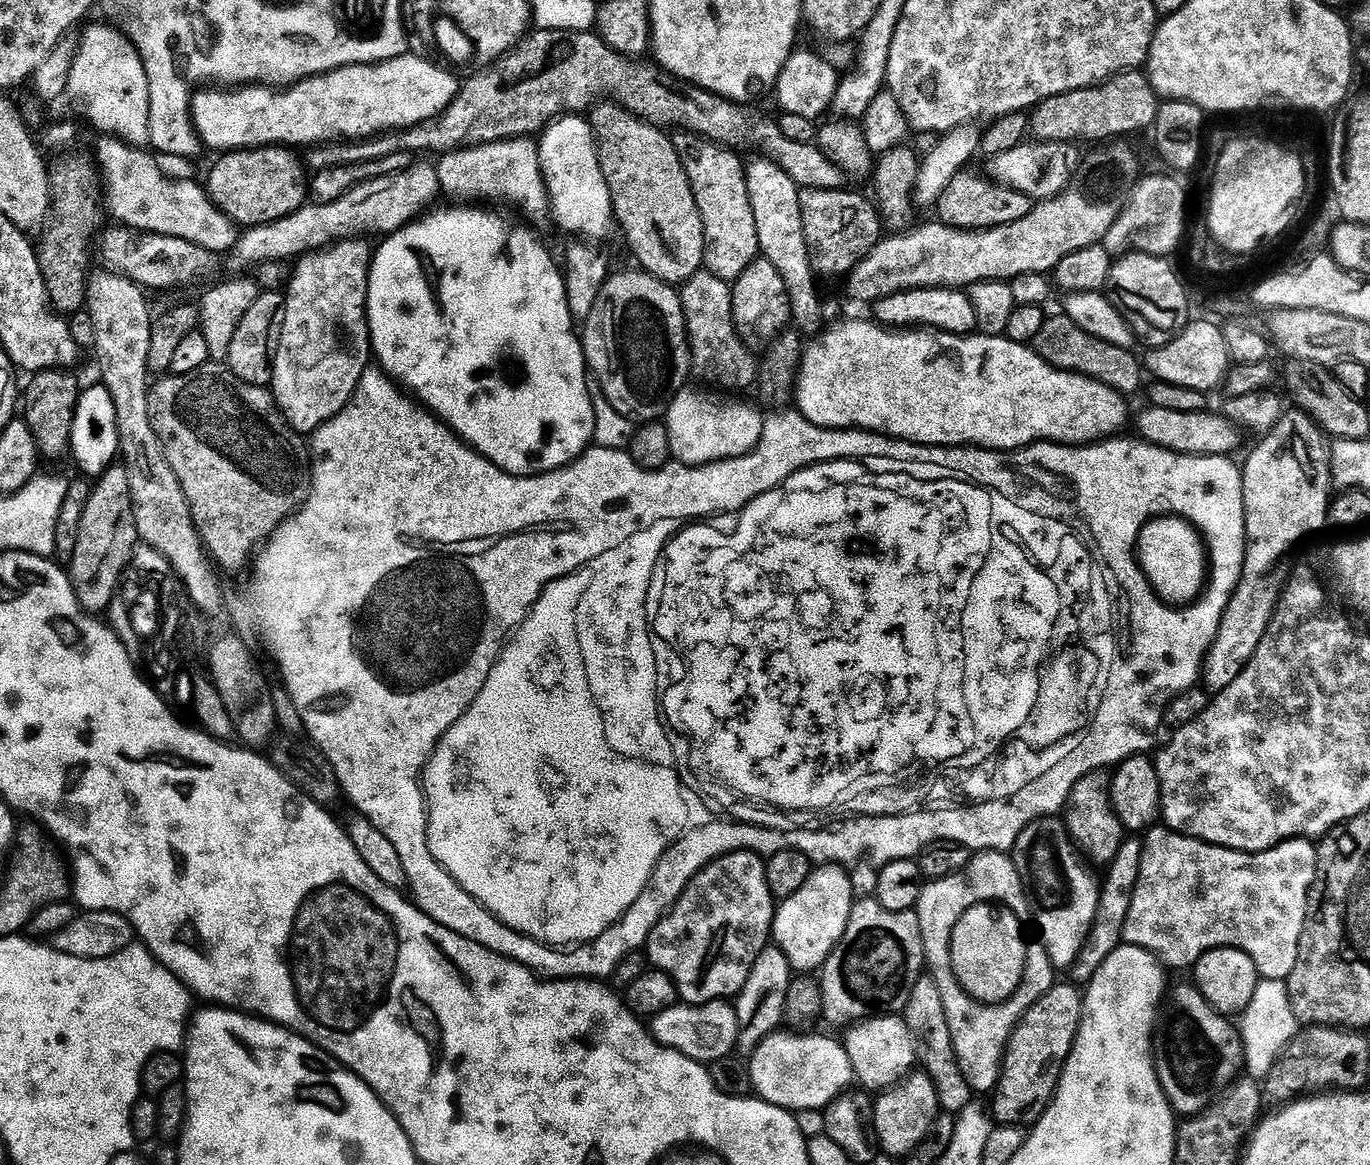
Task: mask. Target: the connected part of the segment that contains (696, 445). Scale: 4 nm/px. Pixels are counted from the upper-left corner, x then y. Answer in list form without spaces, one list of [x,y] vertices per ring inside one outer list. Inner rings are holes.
[[[686,386],[680,391],[666,413],[667,423],[676,441],[679,461],[689,467],[700,467],[755,451],[767,435],[766,416],[756,407],[740,401],[740,398],[692,387]]]

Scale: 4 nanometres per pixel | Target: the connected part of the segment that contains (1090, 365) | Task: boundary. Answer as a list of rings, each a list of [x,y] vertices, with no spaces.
[[[1066,314],[1053,315],[1048,321],[1046,330],[1038,334],[1035,349],[1048,363],[1064,372],[1080,372],[1084,376],[1094,378],[1106,386],[1110,386],[1116,392],[1121,392],[1125,398],[1132,398],[1135,392],[1145,391],[1144,376],[1146,368],[1135,356],[1135,351],[1119,348],[1110,342],[1102,342],[1094,338],[1078,322],[1071,320]]]

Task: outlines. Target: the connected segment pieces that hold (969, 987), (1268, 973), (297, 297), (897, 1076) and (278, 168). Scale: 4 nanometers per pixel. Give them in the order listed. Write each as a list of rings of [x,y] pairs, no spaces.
[[[978,904],[969,908],[967,914],[959,917],[955,928],[952,929],[950,957],[952,956],[952,966],[960,978],[959,987],[983,1004],[1001,1004],[1011,999],[1027,974],[1030,946],[1028,948],[1028,940],[1024,937],[1024,924],[1014,912],[1011,907],[1002,904]]]
[[[1168,834],[1164,840],[1164,849],[1160,852],[1160,857],[1156,860],[1156,865],[1152,868],[1152,873],[1148,876],[1148,885],[1144,888],[1144,900],[1135,901],[1134,918],[1129,919],[1126,925],[1127,943],[1144,948],[1148,952],[1156,955],[1157,960],[1163,962],[1169,969],[1188,968],[1191,969],[1205,954],[1215,948],[1237,948],[1246,954],[1256,963],[1257,970],[1265,980],[1287,981],[1288,976],[1297,975],[1298,969],[1302,964],[1302,949],[1306,944],[1306,933],[1310,928],[1310,916],[1308,911],[1312,908],[1312,887],[1316,884],[1316,875],[1321,875],[1320,856],[1316,853],[1316,848],[1311,839],[1297,838],[1287,840],[1285,844],[1279,844],[1276,848],[1271,848],[1265,852],[1239,852],[1233,848],[1223,848],[1217,844],[1207,844],[1201,840],[1195,840],[1189,836],[1179,834]]]
[[[367,239],[338,240],[318,252],[299,257],[294,264],[296,273],[292,276],[292,285],[286,288],[287,304],[282,324],[284,320],[284,360],[288,363],[289,384],[282,408],[287,419],[297,429],[305,428],[308,434],[315,433],[355,400],[362,378],[374,360],[372,341],[366,338],[369,335],[368,283],[372,277],[374,248],[364,240]]]
[[[876,1014],[871,1018],[861,1019],[857,1024],[860,1025],[848,1032],[846,1047],[852,1058],[852,1064],[855,1066],[859,1083],[864,1083],[865,1089],[891,1088],[892,1085],[905,1079],[917,1067],[916,1043],[918,1044],[918,1037],[903,1015]]]
[[[273,146],[223,153],[206,179],[209,198],[244,230],[294,214],[309,203],[310,172],[305,161],[292,152],[288,146]]]

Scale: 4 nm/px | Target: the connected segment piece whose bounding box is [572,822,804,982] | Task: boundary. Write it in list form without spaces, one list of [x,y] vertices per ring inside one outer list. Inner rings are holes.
[[[731,822],[728,826],[704,828],[704,830],[690,834],[690,838],[686,838],[686,842],[684,842],[690,846],[686,846],[686,848],[682,846],[678,852],[664,854],[663,863],[669,868],[660,866],[656,869],[651,886],[627,912],[626,919],[616,924],[612,930],[607,931],[597,940],[580,946],[583,952],[588,952],[588,972],[572,972],[572,980],[584,979],[600,982],[609,979],[608,976],[612,969],[632,948],[640,947],[641,949],[647,943],[652,928],[660,923],[664,910],[673,906],[672,898],[676,896],[676,893],[688,890],[692,878],[702,872],[700,864],[707,869],[706,860],[710,856],[717,861],[718,850],[722,850],[720,848],[722,844],[734,844],[739,851],[743,851],[742,840],[746,840],[746,838],[742,838],[742,836],[748,836],[748,840],[750,840],[749,851],[756,852],[765,858],[777,856],[778,853],[784,853],[788,849],[804,852],[804,844],[800,844],[798,847],[795,844],[788,845],[788,840],[784,840],[782,834],[765,833],[765,830],[750,830],[750,827],[743,822]]]

